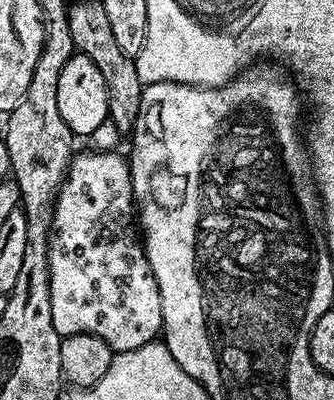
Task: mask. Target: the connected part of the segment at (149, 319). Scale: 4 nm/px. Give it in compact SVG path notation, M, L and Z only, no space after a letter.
M87 149L79 150L70 160L70 167L66 170L66 179L58 194L58 200L54 202L54 229L49 238L48 265L50 266L50 296L52 297L52 325L56 325L56 333L60 336L79 335L88 333L100 337L110 346L114 352L131 351L140 349L140 345L148 345L159 338L162 331L162 298L160 289L156 285L156 277L150 268L150 262L146 256L146 248L140 238L140 227L136 222L136 204L134 202L134 190L132 189L132 177L130 176L130 164L125 154L120 155L117 150L98 151Z

